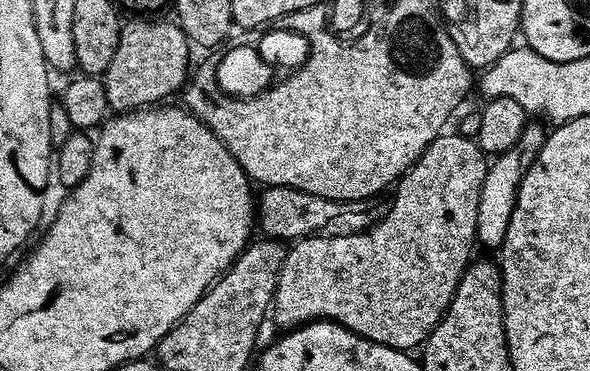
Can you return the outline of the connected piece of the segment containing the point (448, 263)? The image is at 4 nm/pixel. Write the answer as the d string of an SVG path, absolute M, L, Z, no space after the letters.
M442 134L397 181L393 205L384 209L380 220L364 232L350 236L318 234L298 240L286 251L277 291L273 293L277 320L285 326L300 326L310 320L334 320L347 330L402 350L424 345L435 326L445 317L461 275L471 263L477 239L479 190L489 164L476 139L460 134Z

